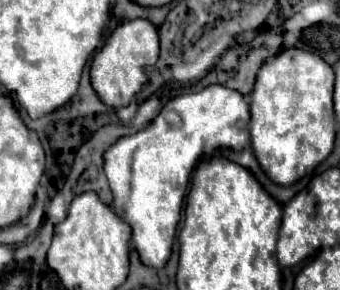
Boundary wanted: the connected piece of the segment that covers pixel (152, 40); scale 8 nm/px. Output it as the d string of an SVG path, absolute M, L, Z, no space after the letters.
M147 19L125 21L111 33L104 46L94 54L91 61L91 85L105 105L113 109L125 107L133 101L133 97L141 91L141 87L149 79L149 73L157 57L159 57L157 27Z

